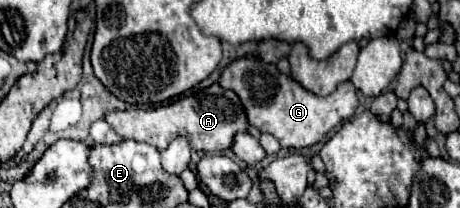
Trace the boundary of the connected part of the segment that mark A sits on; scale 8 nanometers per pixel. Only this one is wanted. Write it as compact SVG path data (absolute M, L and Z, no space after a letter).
M213 83L209 89L205 91L195 91L189 97L183 97L171 105L161 105L155 109L127 109L127 111L111 111L105 115L105 121L123 137L123 139L133 139L139 143L149 143L153 147L157 147L159 151L165 151L169 141L175 137L185 137L191 145L193 151L221 151L221 149L229 149L233 143L233 137L237 133L247 133L247 115L245 109L237 97L237 93L223 89L219 83Z

